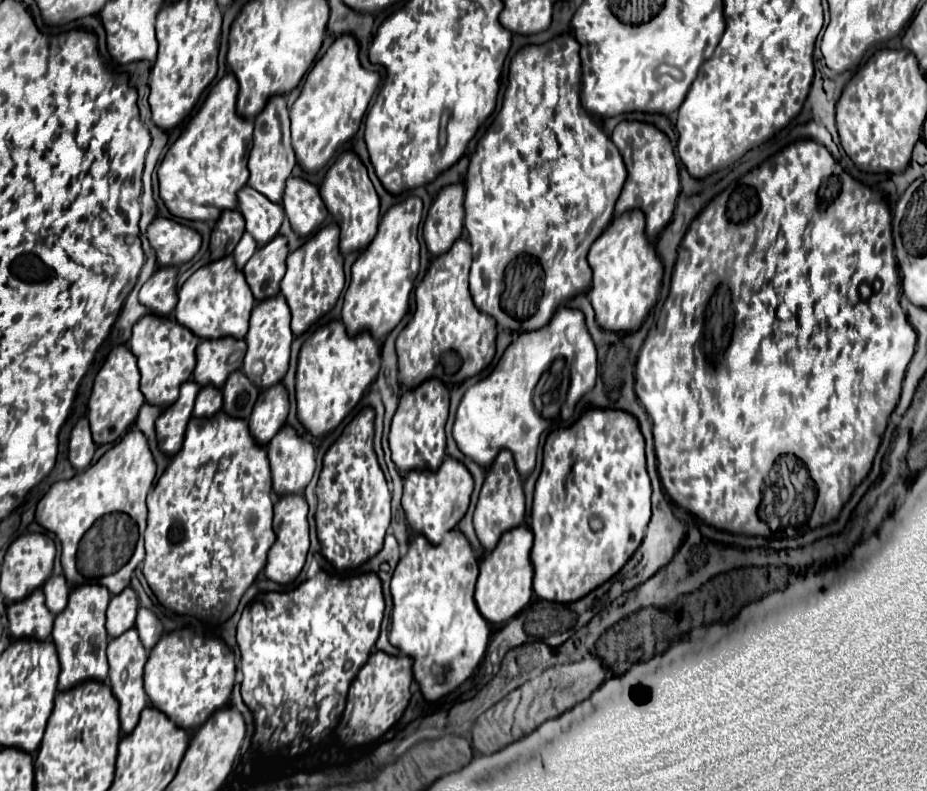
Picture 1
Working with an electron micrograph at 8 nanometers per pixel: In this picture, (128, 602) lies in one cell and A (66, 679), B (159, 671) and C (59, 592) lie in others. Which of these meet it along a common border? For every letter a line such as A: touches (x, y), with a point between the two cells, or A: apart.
A: touches (105, 618)
B: apart
C: apart

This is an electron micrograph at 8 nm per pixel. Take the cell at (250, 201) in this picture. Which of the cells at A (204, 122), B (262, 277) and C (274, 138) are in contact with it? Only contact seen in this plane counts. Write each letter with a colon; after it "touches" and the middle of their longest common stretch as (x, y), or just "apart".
A: touches (237, 196)
B: touches (269, 241)
C: touches (262, 194)

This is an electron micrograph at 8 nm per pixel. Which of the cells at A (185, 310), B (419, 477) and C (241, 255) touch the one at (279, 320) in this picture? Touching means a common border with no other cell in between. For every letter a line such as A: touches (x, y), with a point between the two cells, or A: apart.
A: touches (249, 320)
B: apart
C: apart

